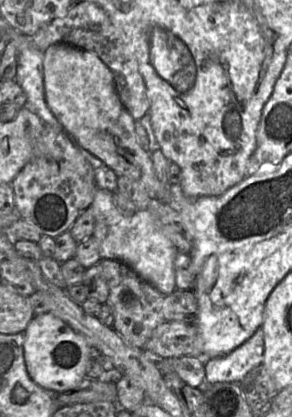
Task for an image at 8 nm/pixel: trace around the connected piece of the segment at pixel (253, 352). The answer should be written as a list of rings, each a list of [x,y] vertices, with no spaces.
[[[260,327],[247,341],[230,353],[220,357],[205,359],[206,385],[217,383],[240,384],[251,370],[263,363],[263,336],[263,330]]]

